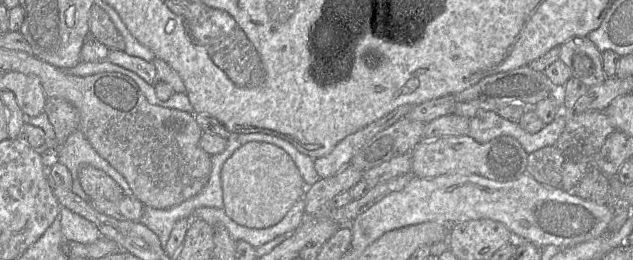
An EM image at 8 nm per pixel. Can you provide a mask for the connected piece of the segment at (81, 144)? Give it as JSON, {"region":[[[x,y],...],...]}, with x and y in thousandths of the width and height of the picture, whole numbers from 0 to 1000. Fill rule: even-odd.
{"region":[[[122,500],[115,512],[112,512],[107,531],[103,538],[101,550],[98,554],[88,554],[87,546],[76,546],[76,550],[84,550],[85,562],[90,573],[92,592],[93,592],[93,623],[101,631],[111,658],[114,688],[115,688],[115,708],[114,708],[114,735],[128,758],[131,769],[141,777],[141,758],[131,731],[126,696],[123,688],[123,658],[128,635],[144,635],[150,646],[155,646],[166,665],[169,665],[194,731],[194,742],[197,750],[210,750],[209,727],[204,715],[201,692],[194,681],[193,669],[190,669],[182,646],[179,646],[169,615],[166,615],[163,604],[160,604],[153,581],[145,565],[145,558],[141,550],[141,542],[136,535],[133,515],[126,504]]]}

